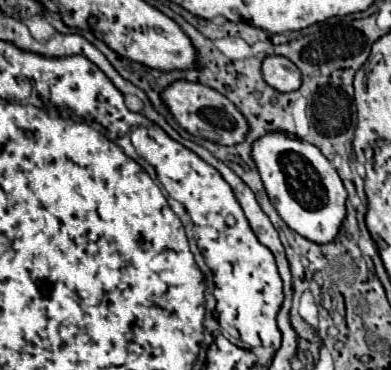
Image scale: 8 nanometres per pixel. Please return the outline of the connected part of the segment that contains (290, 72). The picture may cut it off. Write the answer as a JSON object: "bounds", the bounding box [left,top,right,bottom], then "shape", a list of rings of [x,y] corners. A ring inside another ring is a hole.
{"bounds":[262,56,302,92],"shape":[[[266,56],[262,62],[264,80],[278,92],[294,92],[302,84],[300,70],[284,56]]]}

